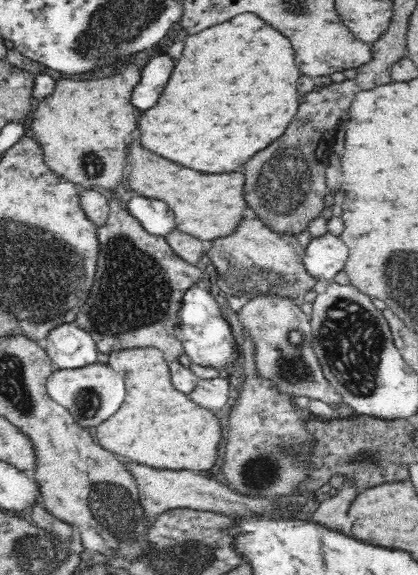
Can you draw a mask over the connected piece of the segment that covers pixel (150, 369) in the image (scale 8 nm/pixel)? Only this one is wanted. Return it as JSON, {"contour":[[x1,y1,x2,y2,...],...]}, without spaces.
{"contour":[[144,347,118,350,109,358,108,364,114,370,124,370,126,400,108,422,101,422,94,430,97,444,121,460,160,470,210,470,218,462,216,454,222,440,220,423,215,412,196,406,172,386,164,353]]}

